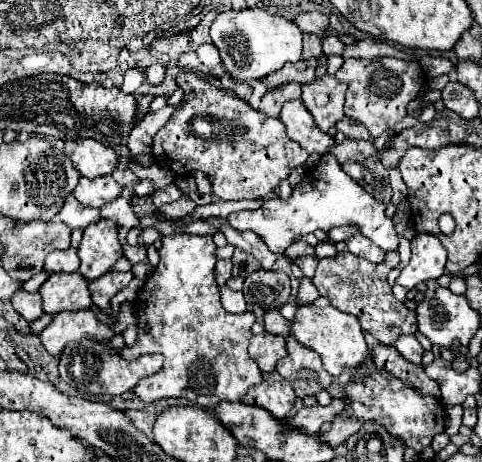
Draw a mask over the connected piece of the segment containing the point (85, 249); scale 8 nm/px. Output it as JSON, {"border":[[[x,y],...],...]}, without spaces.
{"border":[[[99,219],[99,223],[91,223],[83,231],[83,239],[79,245],[81,269],[87,281],[105,275],[113,263],[123,257],[123,247],[117,239],[117,225],[109,219]]]}

